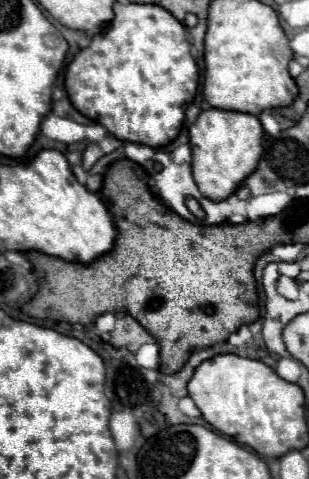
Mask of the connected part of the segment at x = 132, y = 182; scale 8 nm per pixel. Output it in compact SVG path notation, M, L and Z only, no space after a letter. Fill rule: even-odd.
M126 158L114 162L106 170L104 184L98 192L110 208L118 230L114 248L90 264L66 262L36 250L26 252L26 258L40 278L40 288L38 294L22 306L22 312L32 318L52 318L70 324L80 322L84 326L92 324L92 320L100 314L126 312L138 320L138 324L146 328L160 346L160 372L174 374L184 366L192 351L224 342L232 332L238 330L238 326L250 324L258 318L258 296L252 268L256 258L262 254L262 220L216 226L192 224L168 208L158 208L156 204L152 206L150 188L142 178L136 176L134 168L130 168L132 164L134 162Z

